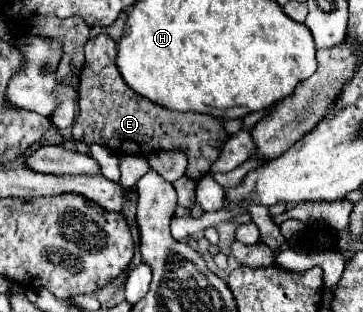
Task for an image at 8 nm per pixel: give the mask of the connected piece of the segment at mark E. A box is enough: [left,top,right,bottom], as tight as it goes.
[72,34,228,180]

